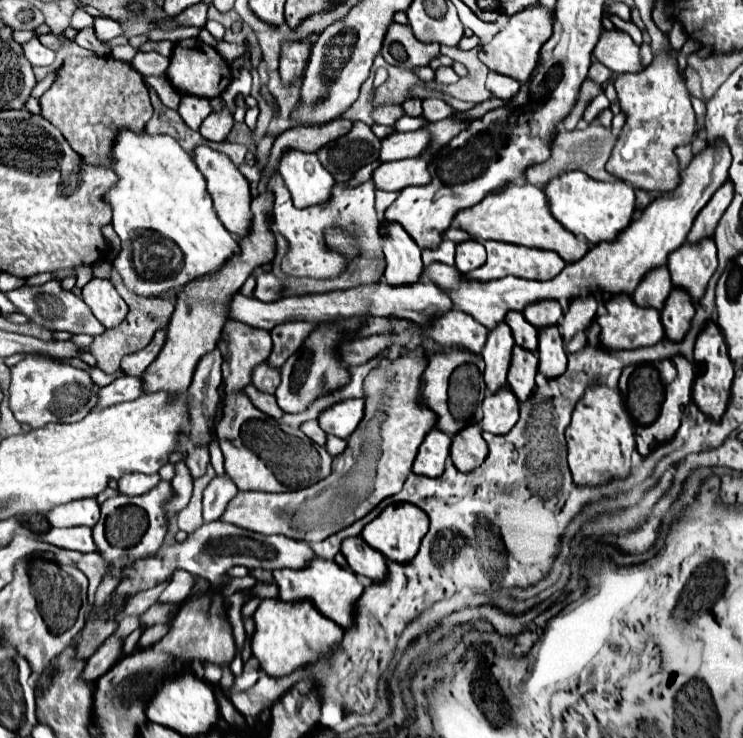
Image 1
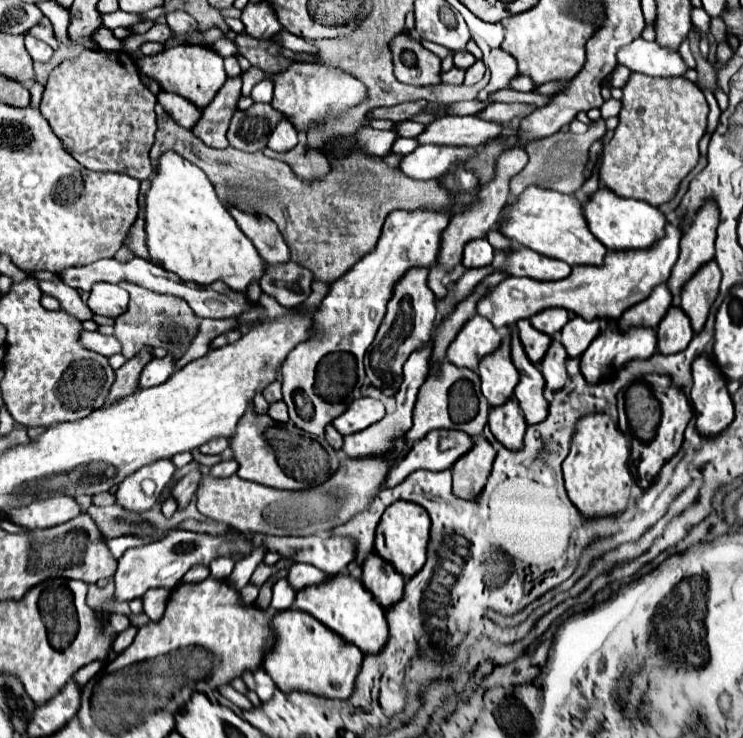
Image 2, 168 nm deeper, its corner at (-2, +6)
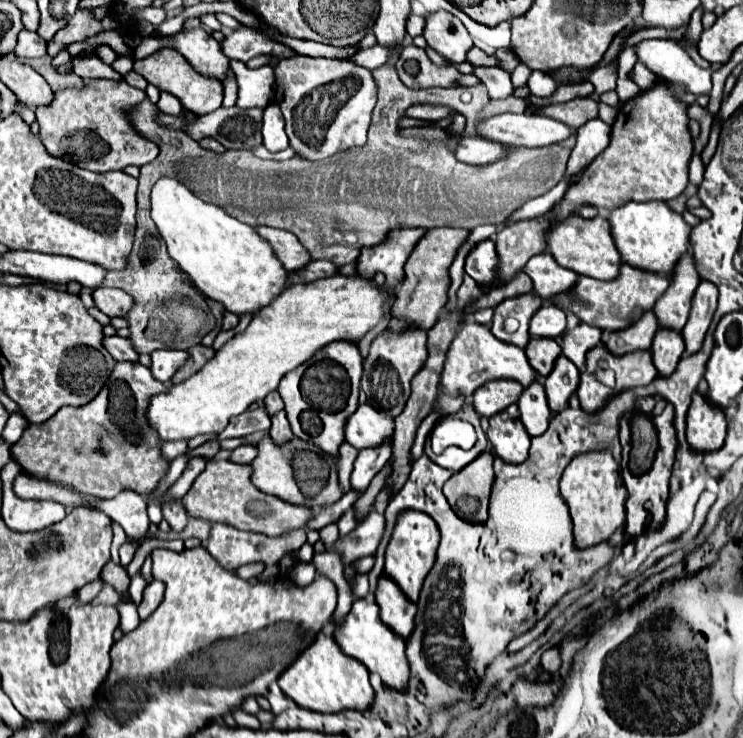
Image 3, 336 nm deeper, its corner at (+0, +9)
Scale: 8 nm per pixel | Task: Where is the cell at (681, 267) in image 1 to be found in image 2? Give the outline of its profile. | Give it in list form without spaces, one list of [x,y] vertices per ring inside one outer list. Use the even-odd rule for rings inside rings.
[[[710,259],[688,283],[684,285],[684,291],[680,293],[680,307],[690,317],[692,329],[698,333],[708,317],[710,305],[714,303],[718,295],[720,285],[720,267],[714,259]]]

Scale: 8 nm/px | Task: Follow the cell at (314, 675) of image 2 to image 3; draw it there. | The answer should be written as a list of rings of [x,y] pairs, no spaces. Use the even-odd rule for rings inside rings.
[[[318,634],[314,644],[308,650],[304,650],[290,668],[282,672],[278,684],[284,690],[284,694],[292,698],[298,706],[314,712],[324,714],[336,714],[344,710],[362,712],[370,708],[370,704],[374,704],[374,688],[370,684],[364,664],[358,664],[358,660],[350,660],[350,656],[342,656],[338,644],[324,634]]]

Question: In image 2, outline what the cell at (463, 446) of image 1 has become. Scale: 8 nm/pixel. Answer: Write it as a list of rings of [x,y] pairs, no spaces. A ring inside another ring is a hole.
[[[474,439],[474,443],[476,447],[472,447],[468,455],[462,455],[452,467],[452,489],[462,499],[474,499],[482,491],[496,457],[494,447],[486,439]]]

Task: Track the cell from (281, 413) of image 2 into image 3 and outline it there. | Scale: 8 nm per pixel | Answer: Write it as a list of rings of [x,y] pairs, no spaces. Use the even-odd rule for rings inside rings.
[[[278,412],[278,414],[272,418],[270,438],[276,440],[276,444],[286,444],[286,440],[294,438],[294,434],[292,434],[292,430],[290,430],[290,424],[288,424],[288,418],[286,418],[286,412]]]

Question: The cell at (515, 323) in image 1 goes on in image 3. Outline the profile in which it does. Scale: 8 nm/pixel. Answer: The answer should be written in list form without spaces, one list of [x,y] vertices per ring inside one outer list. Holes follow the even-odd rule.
[[[530,338],[528,346],[526,346],[526,356],[530,366],[540,374],[540,376],[548,376],[554,368],[554,360],[562,354],[562,348],[556,340],[538,340],[538,338]]]

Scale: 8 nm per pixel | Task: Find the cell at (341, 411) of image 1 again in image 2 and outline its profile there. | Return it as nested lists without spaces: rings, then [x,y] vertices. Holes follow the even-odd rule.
[[[360,397],[360,399],[354,399],[348,405],[348,411],[344,411],[344,415],[338,415],[332,421],[332,425],[338,429],[338,433],[350,435],[380,421],[384,413],[386,411],[384,411],[382,401],[372,399],[372,397]]]

